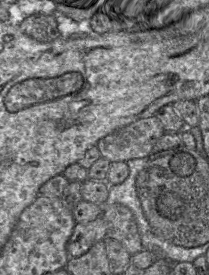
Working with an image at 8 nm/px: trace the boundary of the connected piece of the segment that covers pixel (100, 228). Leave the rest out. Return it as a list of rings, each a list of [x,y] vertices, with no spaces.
[[[101,215],[89,222],[76,223],[67,242],[68,256],[79,257],[94,243],[105,238],[105,223]]]

